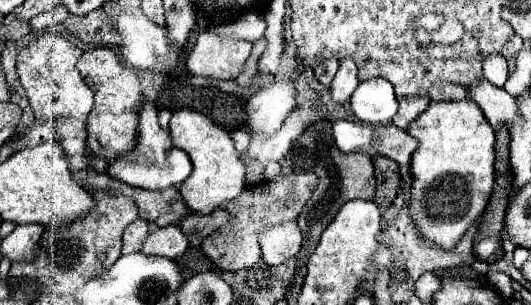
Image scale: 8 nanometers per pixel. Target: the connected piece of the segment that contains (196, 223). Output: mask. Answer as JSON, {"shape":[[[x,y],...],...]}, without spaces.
{"shape":[[[216,209],[208,215],[190,213],[188,217],[182,219],[180,229],[186,235],[186,239],[190,241],[190,245],[198,247],[204,237],[208,237],[212,231],[216,231],[218,227],[222,227],[226,223],[228,223],[228,213],[224,209]]]}

